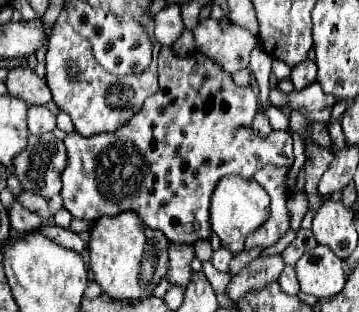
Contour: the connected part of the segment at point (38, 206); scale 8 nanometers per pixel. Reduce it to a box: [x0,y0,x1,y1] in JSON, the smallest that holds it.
[16,192,52,220]

